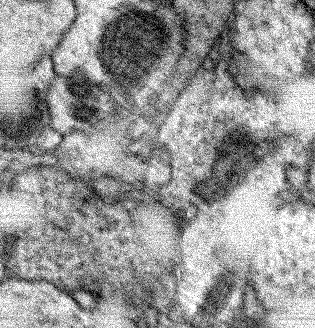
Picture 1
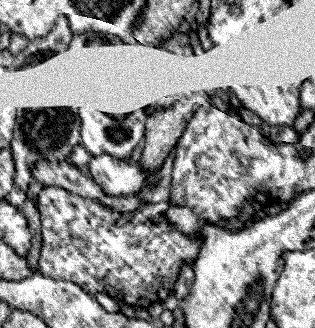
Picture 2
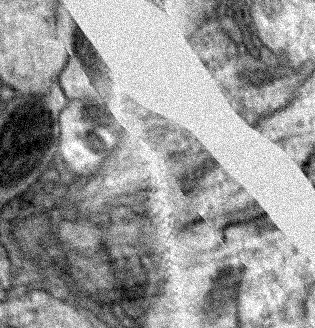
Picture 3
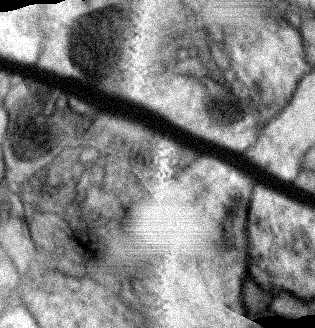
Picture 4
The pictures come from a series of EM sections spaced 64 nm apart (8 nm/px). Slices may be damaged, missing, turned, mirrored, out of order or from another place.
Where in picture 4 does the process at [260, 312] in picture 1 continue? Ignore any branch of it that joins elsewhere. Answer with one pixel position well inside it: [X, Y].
[257, 300]

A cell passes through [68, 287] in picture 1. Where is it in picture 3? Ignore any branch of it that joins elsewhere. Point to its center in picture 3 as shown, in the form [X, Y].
[117, 274]

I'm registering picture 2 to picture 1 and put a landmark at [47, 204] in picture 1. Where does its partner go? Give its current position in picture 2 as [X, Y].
[76, 220]

